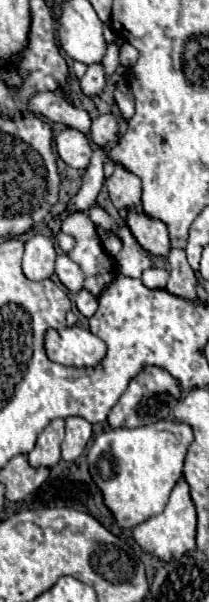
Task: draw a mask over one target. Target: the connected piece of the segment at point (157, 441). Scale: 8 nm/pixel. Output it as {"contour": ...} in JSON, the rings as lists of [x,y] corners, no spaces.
{"contour":[[[174,421],[138,429],[108,429],[94,439],[88,451],[88,469],[120,529],[132,529],[164,511],[172,487],[182,477],[188,443],[192,443],[192,429]]]}

